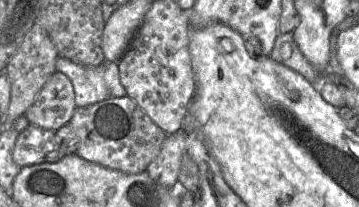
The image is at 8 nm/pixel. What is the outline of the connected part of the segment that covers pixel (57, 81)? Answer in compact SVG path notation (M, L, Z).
M56 71L47 80L25 115L30 125L57 131L70 122L75 108L72 82L65 74Z

